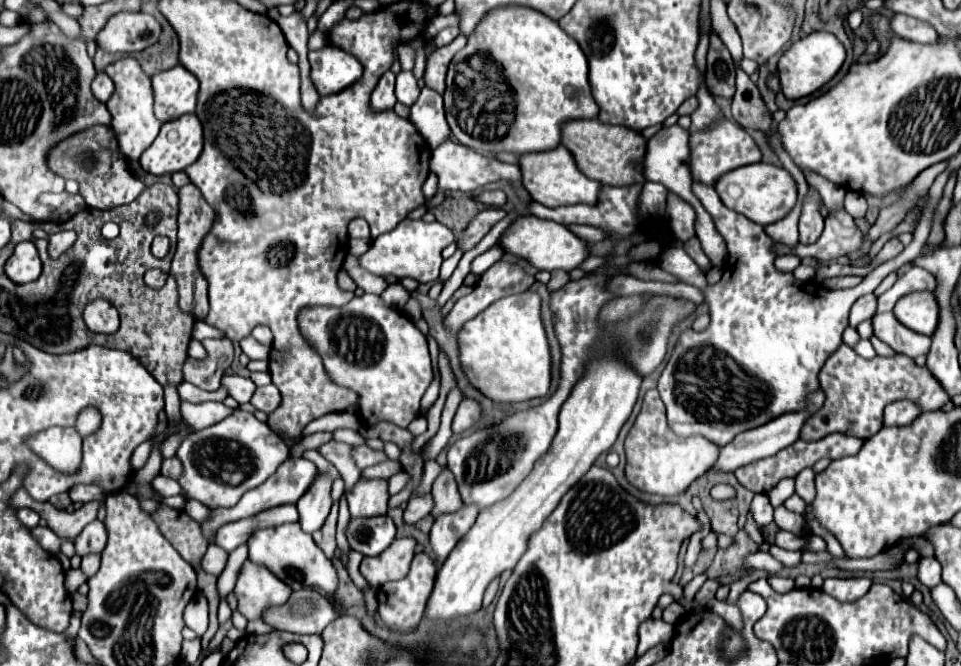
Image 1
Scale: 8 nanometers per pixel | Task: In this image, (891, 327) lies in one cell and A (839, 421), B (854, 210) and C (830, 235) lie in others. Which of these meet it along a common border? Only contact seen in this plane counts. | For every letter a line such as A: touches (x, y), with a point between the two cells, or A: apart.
A: touches (905, 354)
B: apart
C: apart

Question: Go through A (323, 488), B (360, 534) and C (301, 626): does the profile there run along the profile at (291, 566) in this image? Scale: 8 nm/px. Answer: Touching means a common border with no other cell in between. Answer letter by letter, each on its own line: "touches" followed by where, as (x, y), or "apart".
A: touches (302, 529)
B: apart
C: touches (314, 590)

